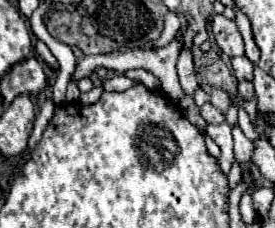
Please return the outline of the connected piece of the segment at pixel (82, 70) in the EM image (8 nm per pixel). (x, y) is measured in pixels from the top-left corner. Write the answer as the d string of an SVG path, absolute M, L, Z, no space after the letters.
M184 21L176 33L176 37L164 45L164 47L158 47L158 49L128 49L128 51L114 51L114 53L108 53L108 55L96 55L96 57L84 57L78 61L76 65L76 71L74 71L74 79L82 79L82 77L88 77L92 71L96 71L98 67L106 67L106 69L114 69L114 71L130 71L130 69L146 69L150 71L152 75L156 75L162 83L162 89L166 93L170 93L174 99L182 99L182 89L180 89L180 83L178 83L178 75L176 75L176 61L178 61L178 53L182 49L182 37L188 29L188 23Z

